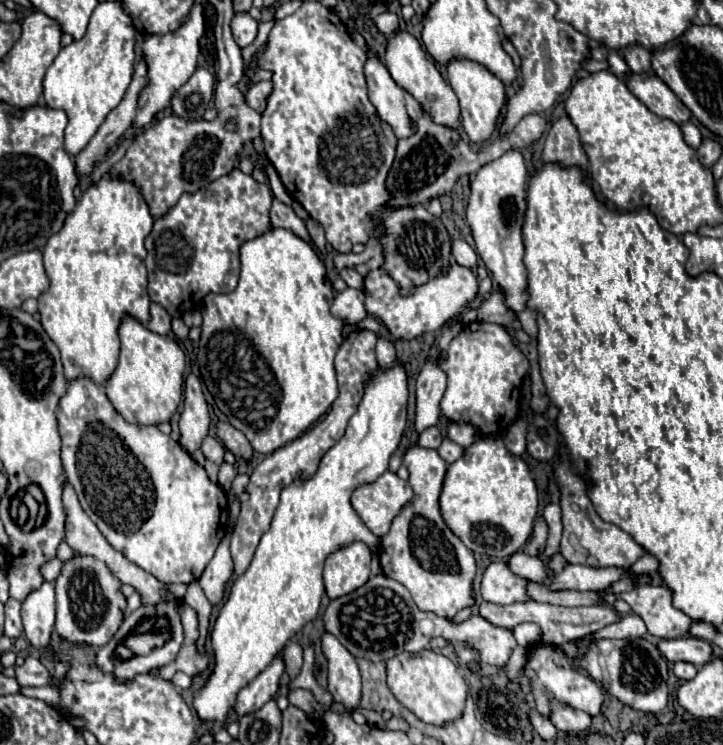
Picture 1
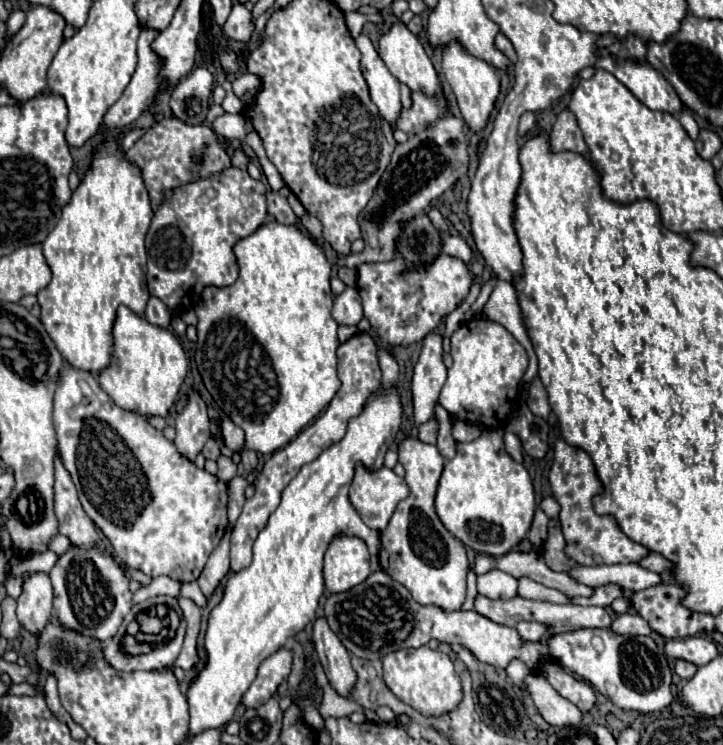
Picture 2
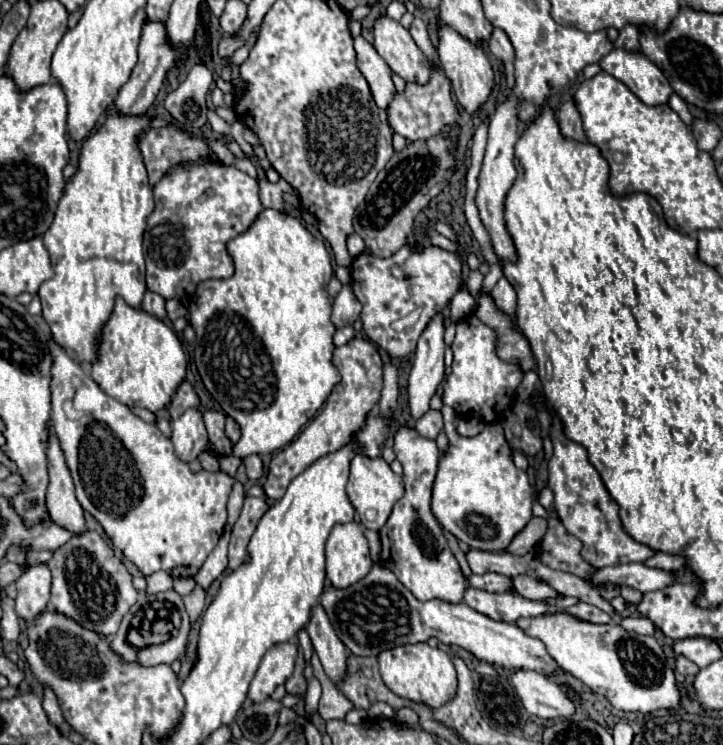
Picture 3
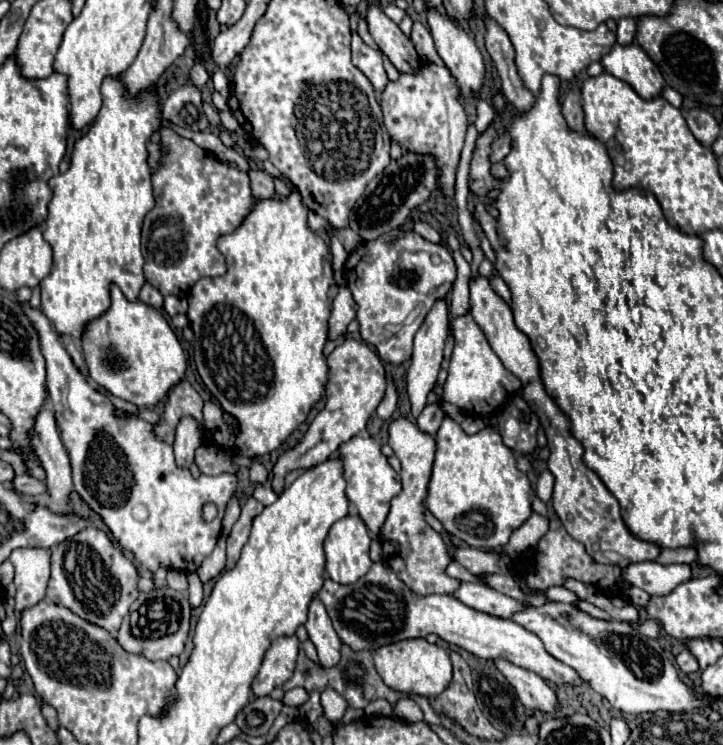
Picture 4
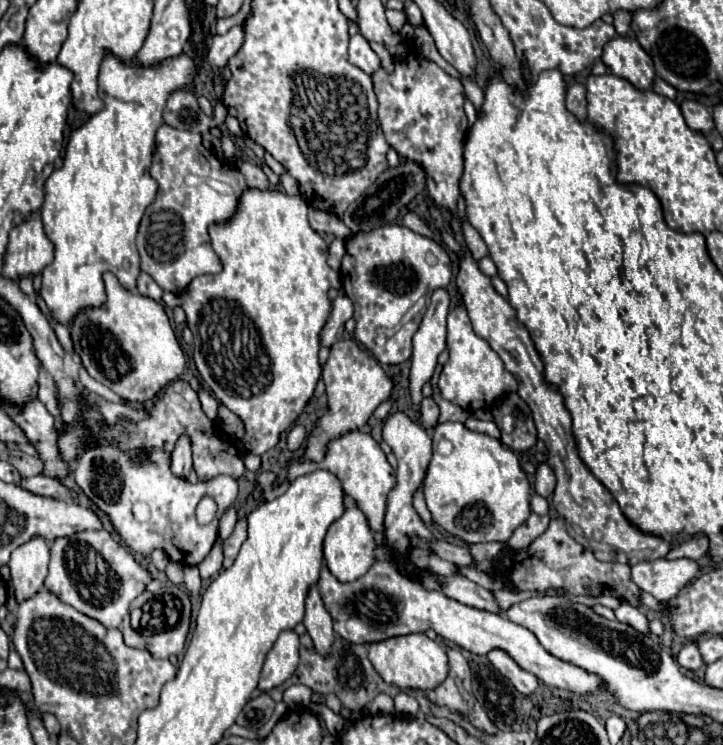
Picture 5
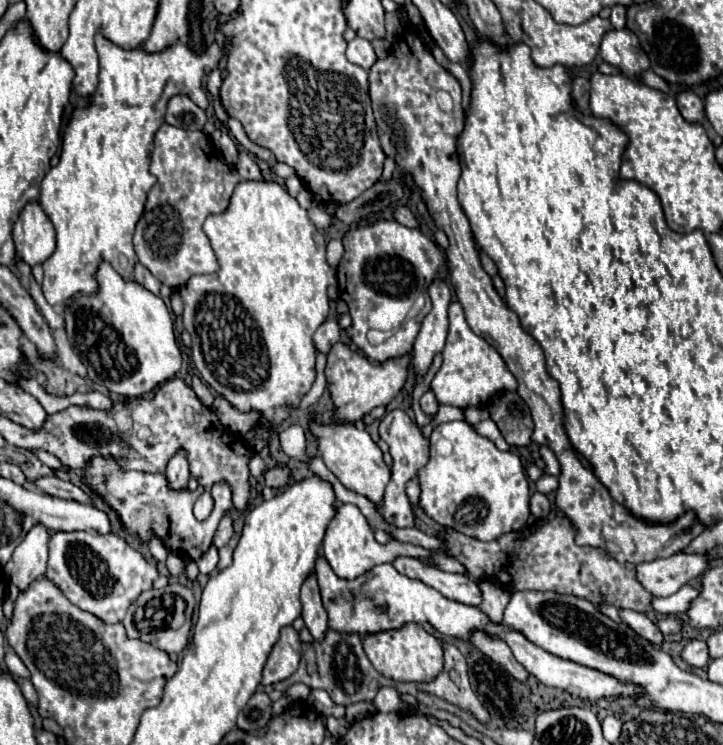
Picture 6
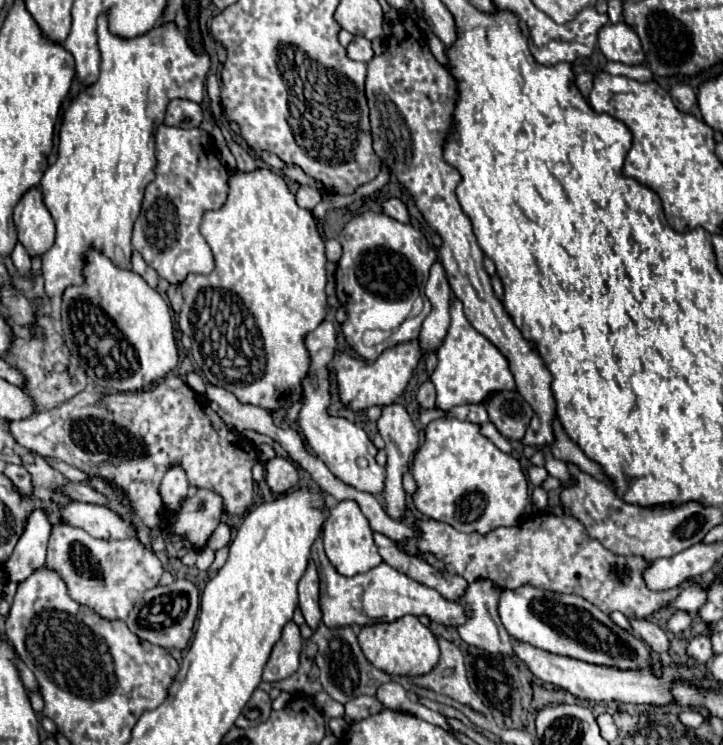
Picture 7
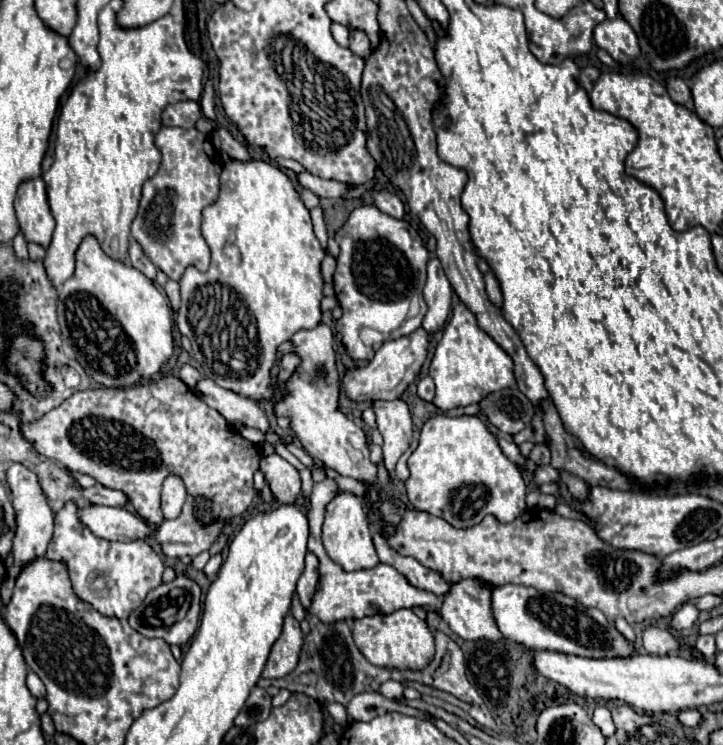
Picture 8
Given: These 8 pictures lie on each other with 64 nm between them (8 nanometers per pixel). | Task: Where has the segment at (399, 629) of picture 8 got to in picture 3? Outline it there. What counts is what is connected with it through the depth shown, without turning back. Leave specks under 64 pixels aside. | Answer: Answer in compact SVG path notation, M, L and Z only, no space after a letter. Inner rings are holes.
M414 644L404 648L392 648L378 656L380 674L384 684L398 694L400 698L426 704L430 708L440 708L456 696L458 678L450 656L438 648L430 648L428 644Z

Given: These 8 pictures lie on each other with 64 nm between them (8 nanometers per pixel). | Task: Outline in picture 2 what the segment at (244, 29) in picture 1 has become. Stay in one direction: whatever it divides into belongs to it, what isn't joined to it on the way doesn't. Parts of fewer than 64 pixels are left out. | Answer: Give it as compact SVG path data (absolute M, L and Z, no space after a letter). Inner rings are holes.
M236 4L232 6L232 14L228 16L226 24L224 24L224 32L232 38L238 40L242 44L248 44L254 32L254 20L250 10L244 4Z

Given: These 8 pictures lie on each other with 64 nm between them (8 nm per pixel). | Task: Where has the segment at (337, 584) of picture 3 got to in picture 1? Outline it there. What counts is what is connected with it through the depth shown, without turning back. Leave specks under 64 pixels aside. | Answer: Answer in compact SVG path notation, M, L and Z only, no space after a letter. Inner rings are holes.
M364 542L350 544L328 556L324 586L330 600L346 596L370 580L370 548Z

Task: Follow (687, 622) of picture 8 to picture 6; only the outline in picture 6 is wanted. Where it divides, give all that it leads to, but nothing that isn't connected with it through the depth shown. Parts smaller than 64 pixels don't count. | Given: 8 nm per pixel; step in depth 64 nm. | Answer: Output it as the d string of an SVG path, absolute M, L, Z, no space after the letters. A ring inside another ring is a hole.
M662 618L662 620L656 620L656 626L662 634L670 634L670 632L678 632L682 622L680 620L668 620L668 618Z

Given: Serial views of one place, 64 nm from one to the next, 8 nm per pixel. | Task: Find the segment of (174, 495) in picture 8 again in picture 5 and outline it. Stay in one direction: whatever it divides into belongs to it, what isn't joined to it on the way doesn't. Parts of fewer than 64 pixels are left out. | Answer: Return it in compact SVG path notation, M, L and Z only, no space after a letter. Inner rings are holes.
M182 434L172 450L172 472L186 478L190 470L192 470L192 442L186 434Z

